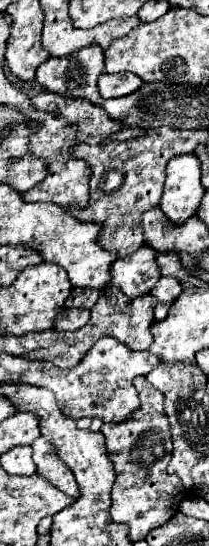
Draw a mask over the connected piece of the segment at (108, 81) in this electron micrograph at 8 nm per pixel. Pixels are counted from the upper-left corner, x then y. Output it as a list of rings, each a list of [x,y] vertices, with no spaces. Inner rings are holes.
[[[103,73],[99,77],[99,93],[103,99],[115,99],[115,97],[131,95],[141,85],[143,85],[143,81],[133,73],[119,73],[119,75]]]

